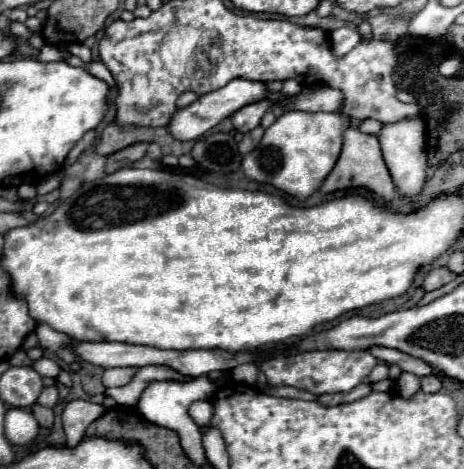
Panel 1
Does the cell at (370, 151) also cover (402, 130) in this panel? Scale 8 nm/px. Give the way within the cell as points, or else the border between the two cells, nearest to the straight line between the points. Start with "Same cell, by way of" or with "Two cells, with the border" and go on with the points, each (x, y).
Two cells, with the border (378, 135), (387, 169), (391, 172), (391, 177), (394, 179), (398, 189), (398, 194)

